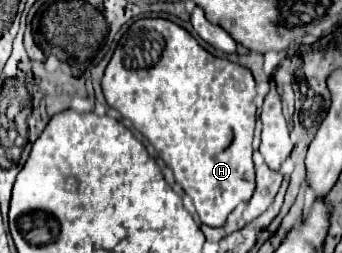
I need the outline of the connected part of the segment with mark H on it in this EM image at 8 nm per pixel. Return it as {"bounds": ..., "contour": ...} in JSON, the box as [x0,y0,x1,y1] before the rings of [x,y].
{"bounds":[102,18,256,226],"contour":[[[144,18],[144,20],[136,20],[128,32],[122,36],[122,40],[118,42],[118,48],[104,72],[104,78],[102,78],[102,90],[104,90],[104,96],[106,96],[106,102],[110,104],[110,108],[118,110],[122,114],[122,118],[128,118],[134,128],[138,132],[142,132],[148,142],[156,148],[158,156],[166,162],[166,166],[174,172],[174,178],[176,182],[184,188],[184,192],[192,198],[194,206],[196,206],[196,212],[198,212],[198,218],[202,224],[206,226],[222,226],[226,224],[226,218],[228,214],[240,204],[240,202],[248,202],[254,194],[254,188],[256,188],[256,180],[254,180],[254,162],[252,159],[254,149],[252,142],[254,138],[254,129],[256,123],[256,106],[254,106],[254,96],[256,96],[256,84],[254,84],[254,78],[250,74],[248,68],[244,66],[238,66],[238,64],[232,64],[228,60],[220,60],[220,58],[214,58],[210,52],[206,52],[194,36],[190,36],[184,28],[180,28],[178,24],[170,22],[170,20],[162,20],[162,18]]]}

